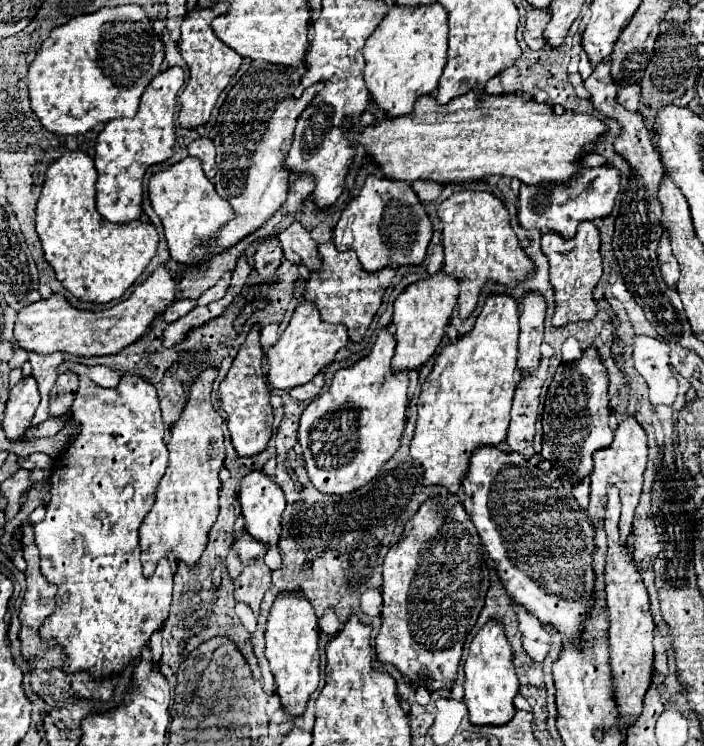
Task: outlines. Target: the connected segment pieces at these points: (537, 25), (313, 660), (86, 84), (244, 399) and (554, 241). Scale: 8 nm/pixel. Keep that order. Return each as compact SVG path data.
M532 8L526 14L526 28L524 28L524 42L528 44L530 50L540 50L546 46L546 40L542 38L544 26L548 24L548 10L536 10Z
M284 592L274 600L274 606L268 616L268 626L266 626L266 658L270 662L270 670L276 680L276 694L280 696L282 708L286 714L292 718L298 718L306 710L306 702L310 694L318 688L318 618L310 606L310 602L304 598L300 592Z
M130 4L118 8L102 8L94 14L76 16L66 26L52 30L30 66L28 90L32 110L48 132L60 136L86 134L94 126L106 124L114 118L134 118L140 96L150 80L160 72L162 60L164 44L154 36L152 26L140 6Z
M252 326L230 372L226 374L226 378L218 388L220 406L228 416L232 446L236 448L236 454L242 458L250 458L264 452L272 436L272 406L270 406L266 378L262 374L262 358L264 358L264 352L260 348L260 326Z
M582 222L572 240L564 240L558 234L546 234L542 236L542 252L550 262L550 282L556 296L556 312L552 316L552 326L592 320L596 316L596 304L592 300L592 294L602 276L598 228L592 222Z

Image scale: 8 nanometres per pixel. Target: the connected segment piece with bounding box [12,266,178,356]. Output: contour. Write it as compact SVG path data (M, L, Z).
M160 266L144 284L136 286L132 296L122 300L120 304L104 310L104 312L88 312L76 310L70 302L60 296L52 294L48 300L34 302L22 310L18 310L16 324L14 324L14 348L24 348L42 356L54 352L68 352L74 356L106 356L118 354L122 348L136 342L140 336L146 334L156 314L162 314L166 306L172 304L176 292L176 280L172 280L168 266Z

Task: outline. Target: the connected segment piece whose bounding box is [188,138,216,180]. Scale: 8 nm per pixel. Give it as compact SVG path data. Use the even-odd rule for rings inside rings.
M198 138L198 140L190 142L188 144L188 154L194 156L194 158L198 158L202 162L202 168L204 168L206 176L212 180L214 178L214 156L216 156L212 140Z

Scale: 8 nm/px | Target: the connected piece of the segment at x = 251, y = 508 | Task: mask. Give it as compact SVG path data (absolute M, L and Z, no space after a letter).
M250 472L240 484L240 506L246 532L266 546L276 546L280 538L280 516L286 500L278 484L264 472Z

